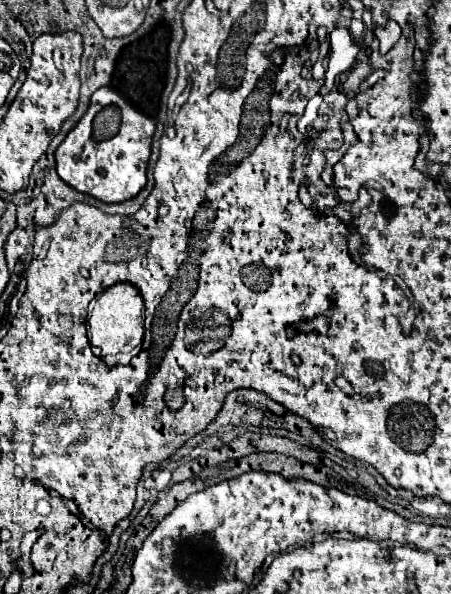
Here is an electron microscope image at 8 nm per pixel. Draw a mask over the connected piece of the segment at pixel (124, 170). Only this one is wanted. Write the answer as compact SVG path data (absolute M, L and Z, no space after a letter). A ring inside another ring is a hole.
M100 88L96 96L90 100L88 112L82 116L82 120L68 132L64 142L56 148L54 158L56 158L56 172L58 176L72 186L74 190L94 196L100 202L124 202L128 198L134 198L144 186L146 186L146 166L150 158L150 142L152 134L156 130L156 120L158 116L140 116L136 108L128 108L124 100L118 102L118 108L122 112L122 124L120 130L114 138L104 140L104 142L94 142L92 140L92 120L94 112L100 112L104 106L114 106L110 104L110 92L112 88Z

